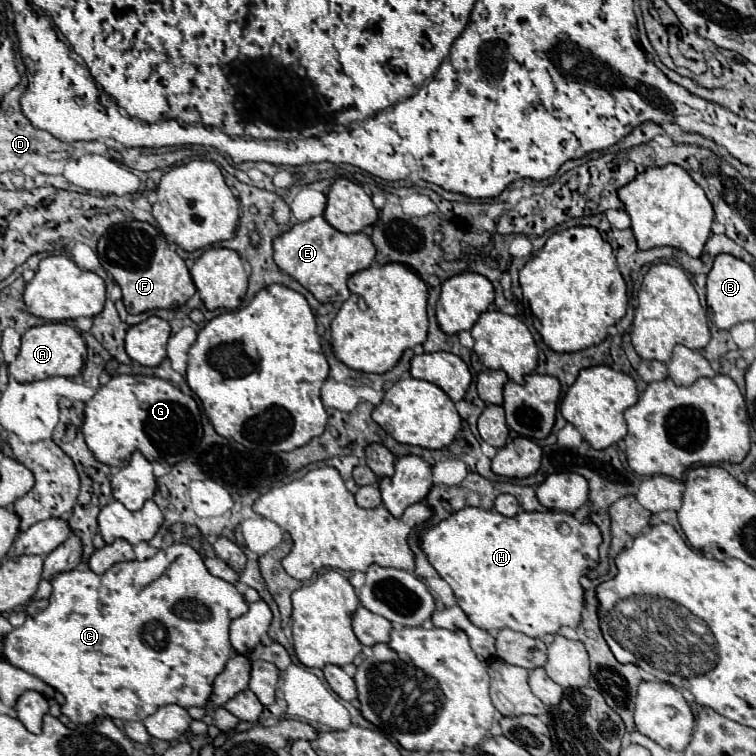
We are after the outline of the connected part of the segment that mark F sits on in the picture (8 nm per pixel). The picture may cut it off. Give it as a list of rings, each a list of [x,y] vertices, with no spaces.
[[[129,221],[111,227],[97,245],[101,267],[113,275],[123,291],[123,303],[137,315],[151,309],[177,309],[195,293],[195,283],[185,261],[169,249],[165,235],[149,223]]]

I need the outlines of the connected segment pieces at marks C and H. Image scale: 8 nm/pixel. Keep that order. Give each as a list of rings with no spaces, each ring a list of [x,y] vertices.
[[[175,543],[167,549],[157,551],[155,557],[145,559],[145,561],[125,561],[125,563],[117,563],[113,565],[109,571],[105,571],[103,575],[97,575],[93,571],[81,571],[81,569],[73,569],[67,573],[59,573],[53,581],[53,593],[49,599],[49,607],[43,609],[41,613],[27,617],[25,623],[17,629],[13,629],[5,639],[3,639],[3,653],[7,657],[7,661],[35,677],[39,677],[41,681],[45,681],[47,685],[51,685],[53,689],[57,689],[59,693],[63,693],[65,703],[61,705],[61,713],[67,715],[73,723],[91,723],[97,717],[111,717],[111,719],[123,719],[123,721],[143,721],[149,715],[153,715],[159,707],[175,703],[179,707],[205,707],[207,701],[211,699],[211,689],[213,689],[213,679],[225,669],[227,661],[231,659],[231,641],[227,641],[227,633],[229,633],[229,625],[233,619],[241,617],[243,613],[247,613],[249,603],[245,601],[245,597],[235,589],[235,585],[213,577],[209,573],[209,569],[205,567],[203,559],[199,557],[199,553],[183,543]]]
[[[465,507],[445,521],[429,527],[421,535],[421,547],[437,573],[451,585],[457,605],[473,625],[485,631],[513,629],[529,637],[555,635],[561,627],[579,627],[585,591],[579,583],[583,575],[597,569],[599,545],[603,537],[593,521],[579,521],[565,511],[521,511],[515,517],[503,517],[495,511]]]

